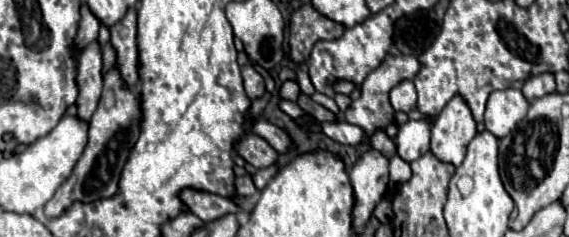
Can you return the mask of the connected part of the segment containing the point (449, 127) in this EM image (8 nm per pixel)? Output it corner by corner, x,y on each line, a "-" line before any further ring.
455,95
435,117
431,131
431,153
441,161
461,165
467,143
477,135
477,123
461,95

